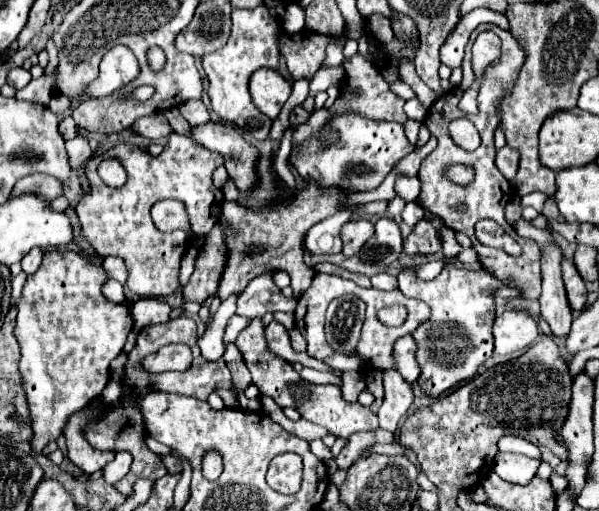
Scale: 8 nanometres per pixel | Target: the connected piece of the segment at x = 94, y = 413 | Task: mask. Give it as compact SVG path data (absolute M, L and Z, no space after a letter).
M101 404L96 409L88 406L77 411L75 415L71 415L71 419L67 421L67 427L63 431L67 437L69 459L73 465L83 469L83 473L95 473L95 471L103 469L115 457L115 451L99 451L99 449L91 447L87 443L87 439L83 437L83 427L87 427L87 423L100 417L104 408L105 405Z

